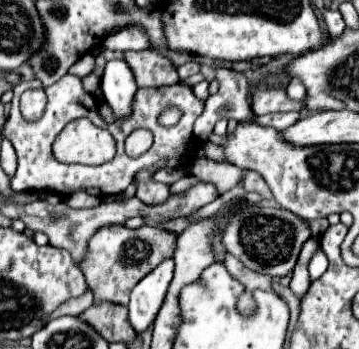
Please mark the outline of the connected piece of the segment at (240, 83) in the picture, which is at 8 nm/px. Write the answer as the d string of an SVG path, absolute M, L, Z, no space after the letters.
M218 67L216 81L220 83L220 91L208 97L202 115L194 123L194 135L202 141L208 139L208 133L212 131L218 119L252 121L254 117L250 109L248 79L242 73Z

